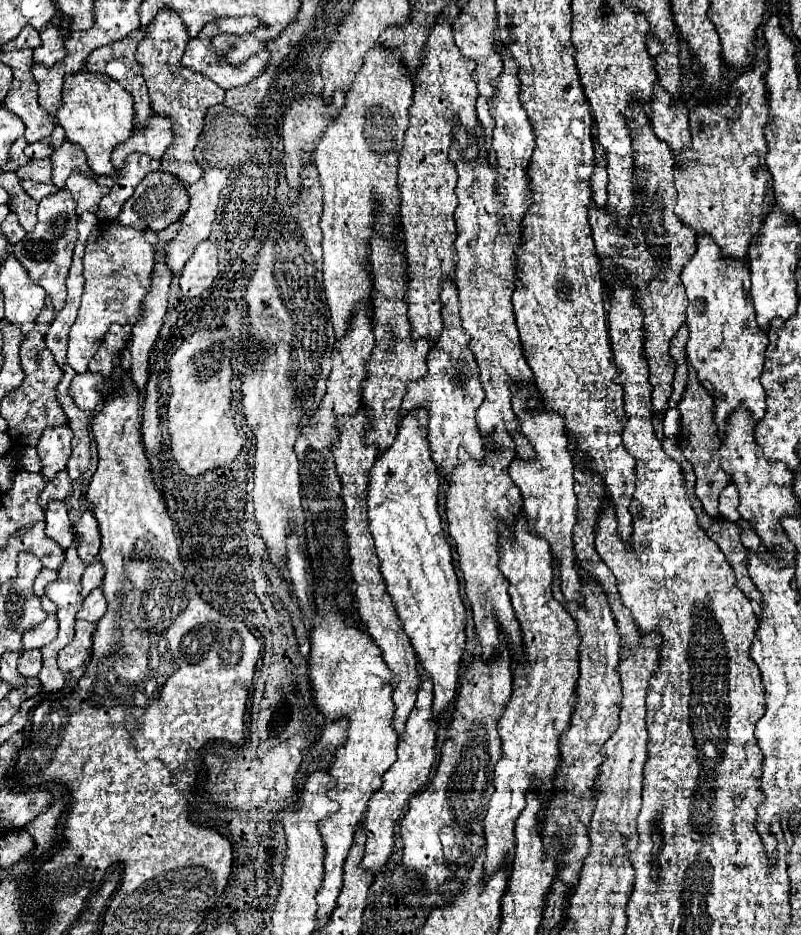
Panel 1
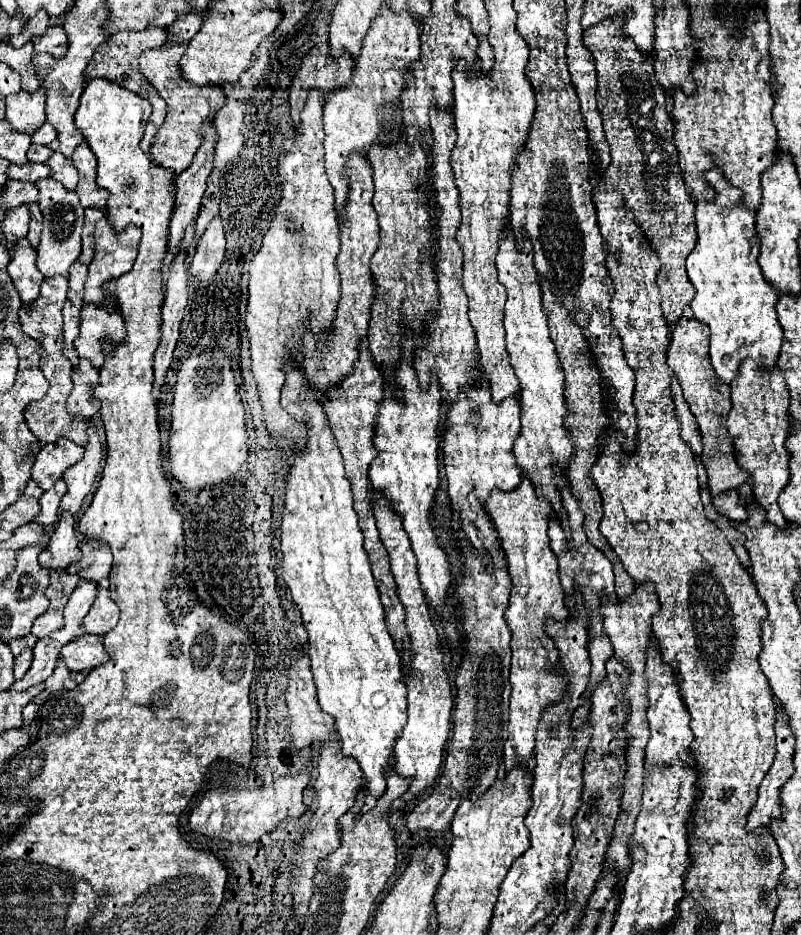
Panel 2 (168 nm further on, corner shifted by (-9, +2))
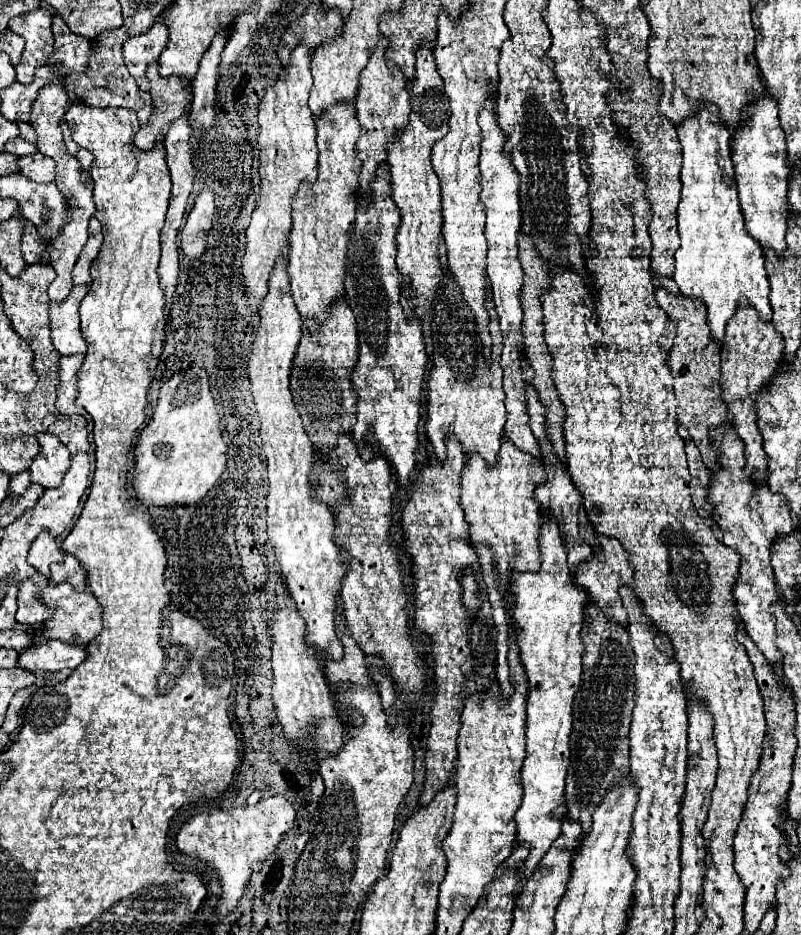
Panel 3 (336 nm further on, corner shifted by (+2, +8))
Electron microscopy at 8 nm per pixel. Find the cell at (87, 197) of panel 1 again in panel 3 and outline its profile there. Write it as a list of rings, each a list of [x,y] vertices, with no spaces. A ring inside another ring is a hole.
[[[63,121],[63,125],[61,125],[61,129],[63,129],[63,139],[65,139],[65,145],[67,145],[67,151],[69,151],[73,157],[77,157],[77,161],[79,161],[81,169],[89,171],[91,161],[93,161],[93,155],[91,155],[87,149],[83,149],[83,147],[77,147],[77,145],[75,145],[75,141],[71,139],[71,131],[69,131],[69,127],[67,127],[67,123],[65,123],[65,121]]]

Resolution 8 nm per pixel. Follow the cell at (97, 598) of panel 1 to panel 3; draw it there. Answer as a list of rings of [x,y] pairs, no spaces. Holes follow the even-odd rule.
[[[55,583],[43,591],[43,601],[53,607],[53,617],[41,625],[41,633],[47,639],[61,639],[65,643],[89,643],[103,629],[103,611],[97,599],[89,591],[77,591],[69,583]]]

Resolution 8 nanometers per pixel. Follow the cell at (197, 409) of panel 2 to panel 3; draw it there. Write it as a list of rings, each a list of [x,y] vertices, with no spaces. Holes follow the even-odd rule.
[[[191,365],[185,371],[173,373],[159,391],[159,401],[151,423],[141,431],[135,447],[135,493],[145,507],[157,505],[195,505],[217,483],[225,471],[227,445],[221,439],[221,417],[215,409],[215,399],[209,389],[207,369]]]

